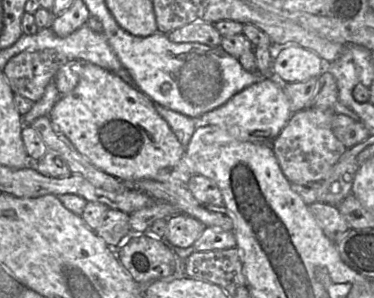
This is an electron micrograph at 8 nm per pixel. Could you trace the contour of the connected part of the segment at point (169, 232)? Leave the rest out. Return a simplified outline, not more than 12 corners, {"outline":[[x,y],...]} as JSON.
{"outline":[[178,212],[167,219],[163,239],[187,248],[205,228]]}

